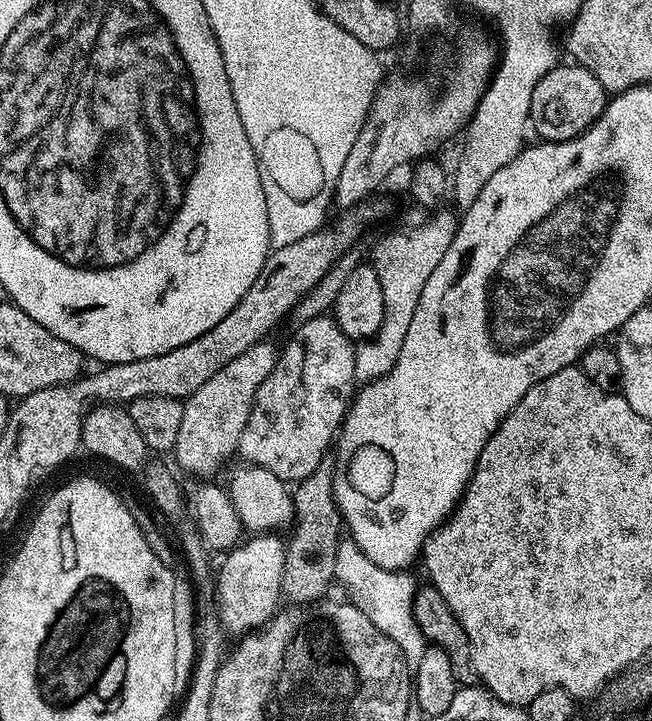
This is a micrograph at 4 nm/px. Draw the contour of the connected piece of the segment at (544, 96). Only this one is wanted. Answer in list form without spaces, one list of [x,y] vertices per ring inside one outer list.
[[[567,63],[549,70],[534,86],[531,111],[536,112],[536,128],[540,131],[539,139],[544,142],[574,140],[588,131],[604,112],[606,93],[602,82],[598,82],[589,68]]]

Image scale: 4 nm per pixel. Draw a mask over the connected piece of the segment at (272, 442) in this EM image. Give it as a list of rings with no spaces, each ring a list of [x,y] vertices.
[[[331,315],[316,316],[297,328],[296,337],[282,348],[272,372],[253,398],[249,420],[242,430],[238,447],[239,455],[244,455],[249,465],[265,468],[285,482],[299,482],[321,471],[320,463],[328,447],[331,444],[333,447],[334,437],[354,396],[352,383],[358,377],[353,341],[337,326]]]

